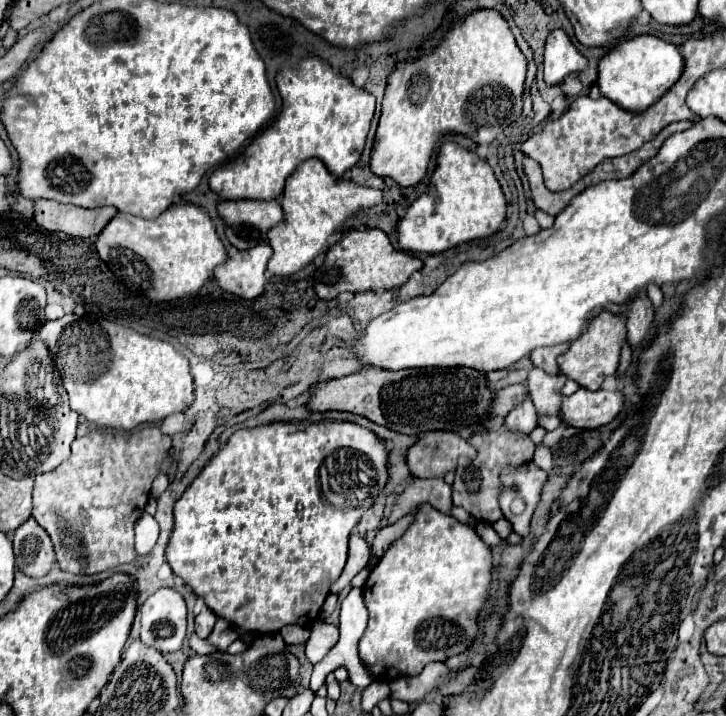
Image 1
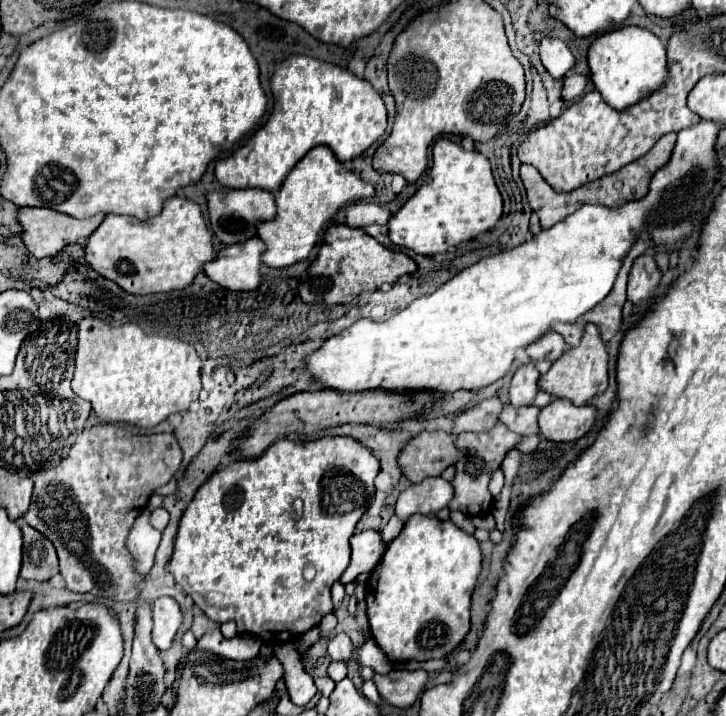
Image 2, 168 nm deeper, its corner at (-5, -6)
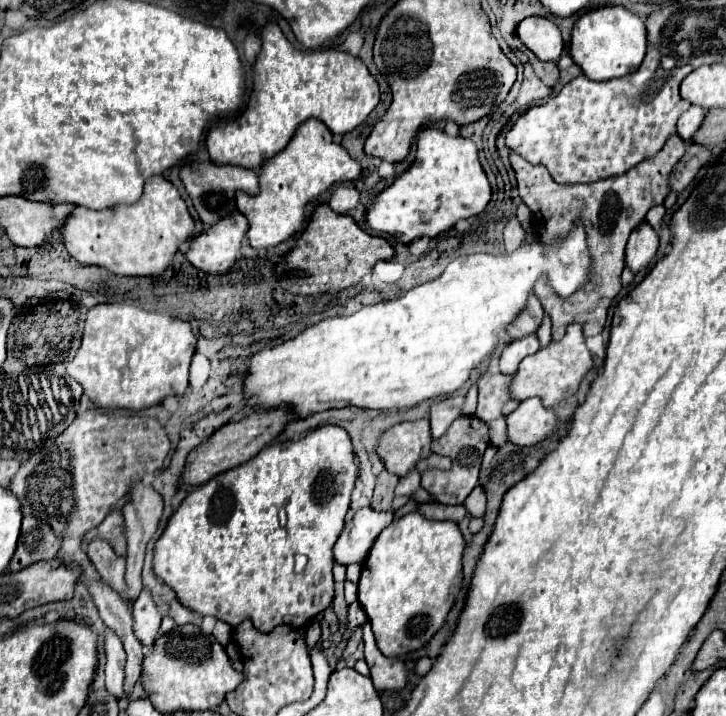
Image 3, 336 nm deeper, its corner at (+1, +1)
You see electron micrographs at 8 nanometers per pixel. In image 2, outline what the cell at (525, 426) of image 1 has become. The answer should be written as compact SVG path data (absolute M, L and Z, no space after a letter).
M533 363L523 365L521 369L515 371L511 385L509 385L509 395L511 395L511 405L513 407L529 407L539 391L537 387L537 379L539 379L539 371L535 369Z

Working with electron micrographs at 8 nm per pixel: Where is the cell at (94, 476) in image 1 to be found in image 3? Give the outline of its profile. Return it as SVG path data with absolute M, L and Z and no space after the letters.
M89 408L85 414L79 414L65 432L61 432L55 440L43 442L39 452L29 456L27 462L21 464L15 480L11 480L11 490L17 494L23 506L25 516L47 518L53 530L63 534L63 560L69 566L83 568L83 578L89 586L89 592L95 600L99 616L103 622L117 632L121 638L127 662L125 662L125 692L131 696L133 686L141 674L143 662L143 646L133 634L133 618L127 602L121 600L119 594L111 592L111 588L103 586L99 574L95 572L91 560L87 558L81 538L87 530L99 526L103 518L109 514L111 506L123 498L133 480L141 480L145 476L155 474L165 456L169 454L169 438L163 426L149 416L107 416L97 408Z

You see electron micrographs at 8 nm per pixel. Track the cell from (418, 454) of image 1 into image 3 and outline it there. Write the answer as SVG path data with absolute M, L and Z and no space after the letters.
M427 418L401 422L379 436L377 454L389 472L403 476L415 468L419 458L431 454L431 442L433 438Z

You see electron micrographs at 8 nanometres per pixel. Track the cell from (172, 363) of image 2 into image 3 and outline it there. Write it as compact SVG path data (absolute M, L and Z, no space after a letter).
M125 302L117 304L97 304L89 310L85 322L85 334L77 356L69 362L67 374L75 378L89 400L99 408L129 408L129 410L145 410L149 406L161 404L165 396L185 394L189 386L189 364L195 352L197 338L187 320L173 318L161 312L147 312L137 306L129 306Z

